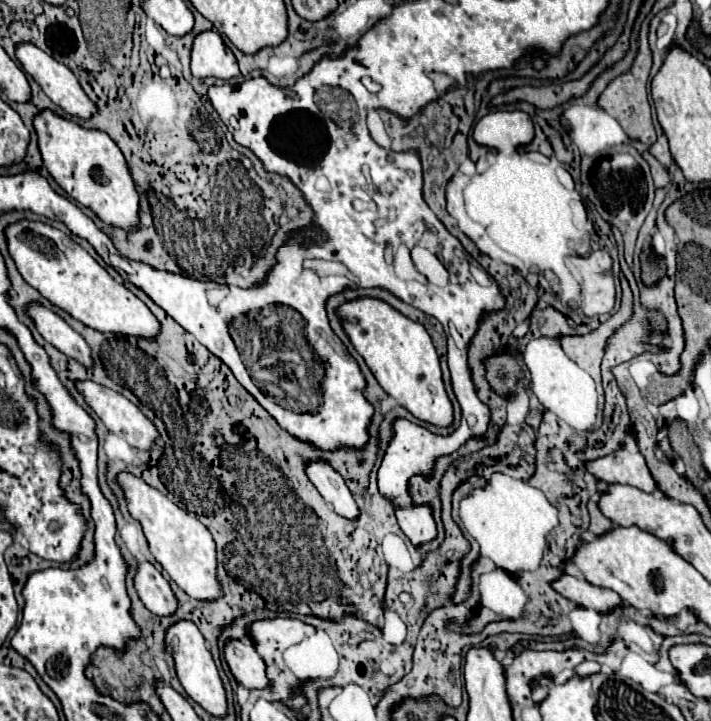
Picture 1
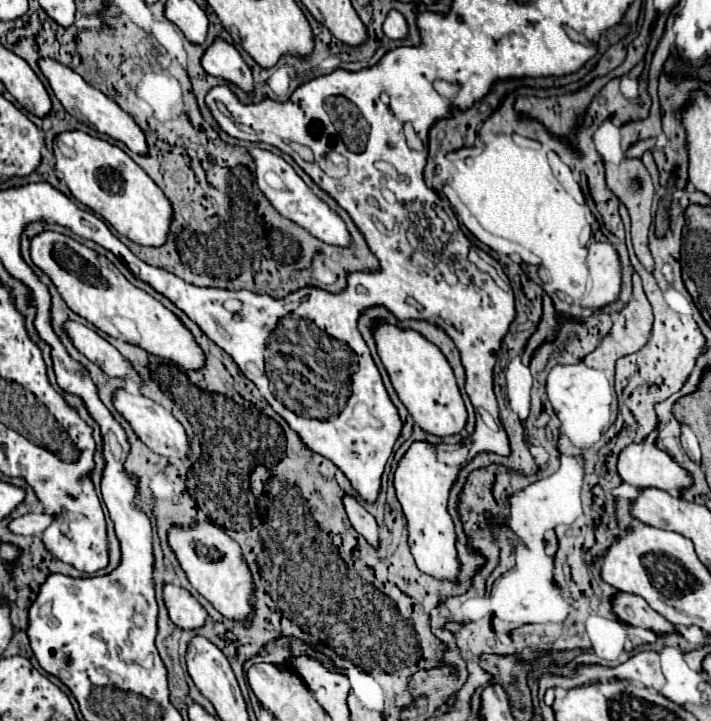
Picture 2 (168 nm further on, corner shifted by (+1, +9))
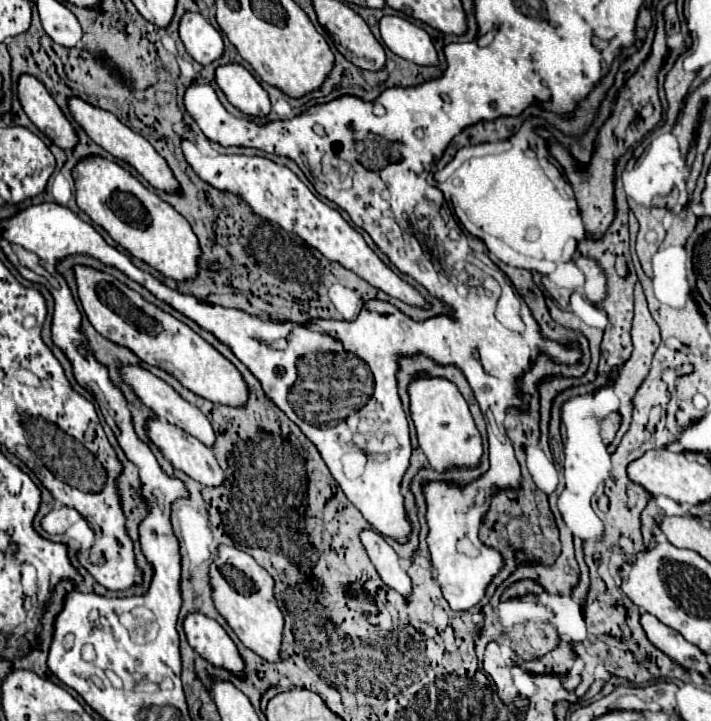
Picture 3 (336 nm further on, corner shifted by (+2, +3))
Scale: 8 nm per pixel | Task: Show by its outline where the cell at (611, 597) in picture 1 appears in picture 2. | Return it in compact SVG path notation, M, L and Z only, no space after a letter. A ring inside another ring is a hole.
M618 591L610 597L610 605L612 605L612 611L620 619L624 619L636 627L644 627L654 633L672 631L672 625L662 615L658 615L654 609L650 609L642 597L634 595L634 593Z

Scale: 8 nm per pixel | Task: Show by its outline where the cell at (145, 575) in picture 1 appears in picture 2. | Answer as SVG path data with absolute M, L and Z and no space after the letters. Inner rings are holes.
M164 583L162 597L172 623L178 625L180 629L196 629L204 623L206 611L186 589L174 583Z

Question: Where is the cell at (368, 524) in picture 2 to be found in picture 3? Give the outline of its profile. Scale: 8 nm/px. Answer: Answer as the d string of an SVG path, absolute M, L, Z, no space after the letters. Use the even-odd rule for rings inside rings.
M369 529L361 533L361 541L379 573L379 577L383 579L383 583L391 589L395 589L397 593L401 593L403 597L409 597L413 587L411 587L411 577L407 575L407 571L403 569L397 553L385 543L385 539Z

